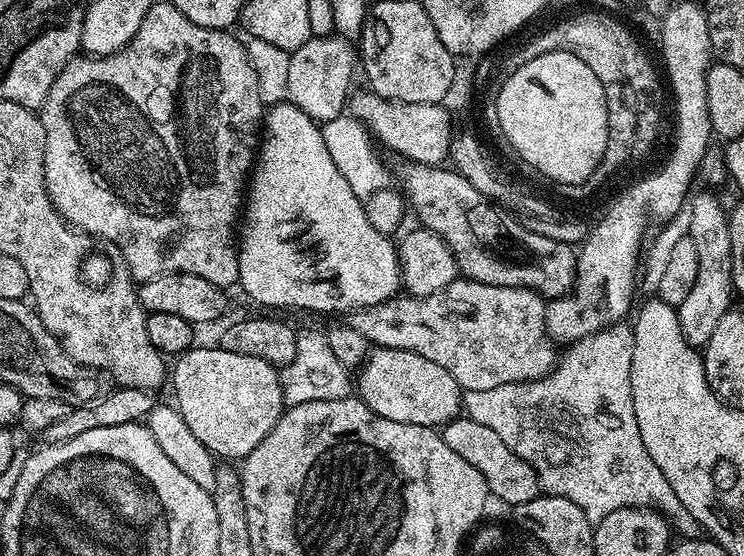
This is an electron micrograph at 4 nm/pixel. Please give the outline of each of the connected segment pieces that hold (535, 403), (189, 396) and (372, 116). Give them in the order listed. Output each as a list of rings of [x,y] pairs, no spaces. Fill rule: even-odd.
[[[628,322],[610,323],[600,331],[571,345],[568,357],[561,359],[548,375],[540,380],[523,380],[494,390],[470,390],[462,396],[462,408],[474,422],[482,422],[518,454],[536,472],[540,492],[550,496],[570,498],[582,506],[590,521],[606,518],[619,508],[655,506],[670,518],[670,524],[681,537],[696,538],[701,535],[700,524],[678,502],[678,494],[666,482],[662,470],[654,466],[654,458],[638,434],[638,418],[634,418],[634,402],[630,394],[630,362],[634,354],[634,334]]]
[[[192,346],[179,357],[176,369],[170,372],[170,388],[176,391],[175,407],[179,408],[186,426],[210,450],[213,456],[224,462],[240,462],[254,450],[270,430],[280,421],[280,415],[286,407],[280,373],[277,365],[262,362],[262,358],[246,358],[246,354],[230,354],[230,350],[222,350],[219,346],[198,348]]]
[[[356,90],[349,95],[347,111],[377,137],[380,135],[398,155],[413,160],[416,166],[440,166],[449,159],[454,129],[448,118],[449,109],[444,104],[398,102],[382,98],[371,90],[363,91]]]

